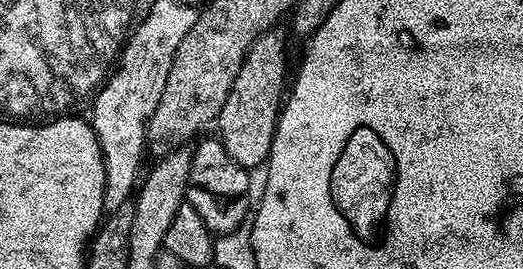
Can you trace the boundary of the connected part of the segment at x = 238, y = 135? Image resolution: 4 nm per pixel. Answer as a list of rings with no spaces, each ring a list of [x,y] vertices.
[[[273,29],[267,30],[249,46],[243,65],[231,85],[231,93],[227,93],[227,101],[215,120],[215,127],[221,130],[220,141],[227,153],[246,169],[254,169],[260,163],[262,166],[268,160],[279,108],[283,103],[283,90],[287,85],[285,39],[277,33]]]

